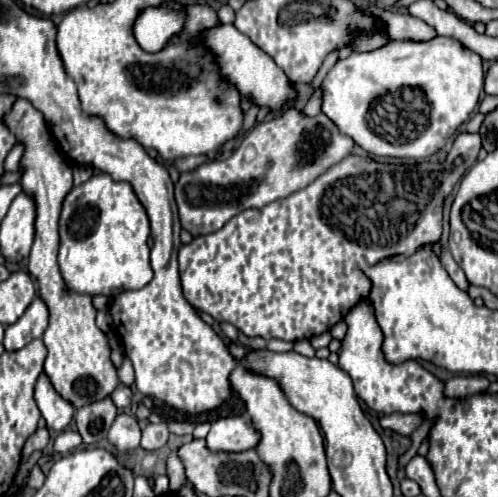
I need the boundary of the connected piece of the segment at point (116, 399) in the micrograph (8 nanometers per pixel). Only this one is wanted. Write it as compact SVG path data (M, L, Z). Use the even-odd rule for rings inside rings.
M120 384L114 392L112 392L112 402L116 404L116 408L118 410L122 410L124 408L128 408L130 406L130 400L132 400L132 390L128 388L128 386L124 386L124 384Z

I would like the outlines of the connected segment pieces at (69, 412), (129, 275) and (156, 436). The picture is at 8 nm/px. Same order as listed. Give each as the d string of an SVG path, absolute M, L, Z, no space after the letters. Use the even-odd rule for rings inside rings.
M40 374L38 382L36 382L36 388L34 388L34 400L48 424L48 428L56 430L56 432L62 432L66 430L68 422L72 420L74 416L74 408L72 404L68 404L54 388L52 388L52 382L48 380L46 374Z
M104 172L94 174L88 182L74 186L64 198L58 264L66 284L80 294L104 294L110 298L122 290L144 288L152 280L148 236L148 216L132 186L116 182Z
M168 422L148 424L148 426L142 430L142 442L140 442L140 446L142 446L144 450L148 450L148 452L160 450L160 448L168 442L168 436L170 436Z

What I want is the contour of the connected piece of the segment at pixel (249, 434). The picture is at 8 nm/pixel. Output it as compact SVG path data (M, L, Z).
M230 416L230 418L220 418L212 424L210 434L206 436L206 444L212 450L242 452L256 448L260 438L262 438L260 432L246 416Z

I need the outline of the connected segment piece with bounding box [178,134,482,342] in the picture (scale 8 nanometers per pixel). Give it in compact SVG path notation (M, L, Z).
M458 134L448 158L440 164L432 164L432 162L420 162L420 164L382 164L376 162L372 158L362 158L362 156L346 156L344 160L340 160L338 164L334 164L332 168L328 168L324 174L320 174L312 184L308 184L304 190L298 190L294 194L290 194L288 198L276 200L268 206L262 208L248 208L244 212L240 212L238 216L234 216L222 230L212 232L208 236L198 236L194 238L190 244L180 248L178 254L178 262L180 262L180 280L182 280L182 290L186 300L210 314L214 320L218 322L230 322L234 324L244 336L248 338L264 338L264 340L284 340L284 342L298 342L298 340L310 340L312 336L318 336L326 330L330 330L336 322L340 322L350 308L354 308L360 300L366 298L368 288L370 288L370 280L364 276L364 268L376 264L382 258L404 258L408 254L412 254L418 246L424 244L438 244L442 238L442 204L444 198L452 192L452 188L458 184L458 180L466 174L466 170L476 162L478 158L478 150L480 150L480 136L478 134Z

